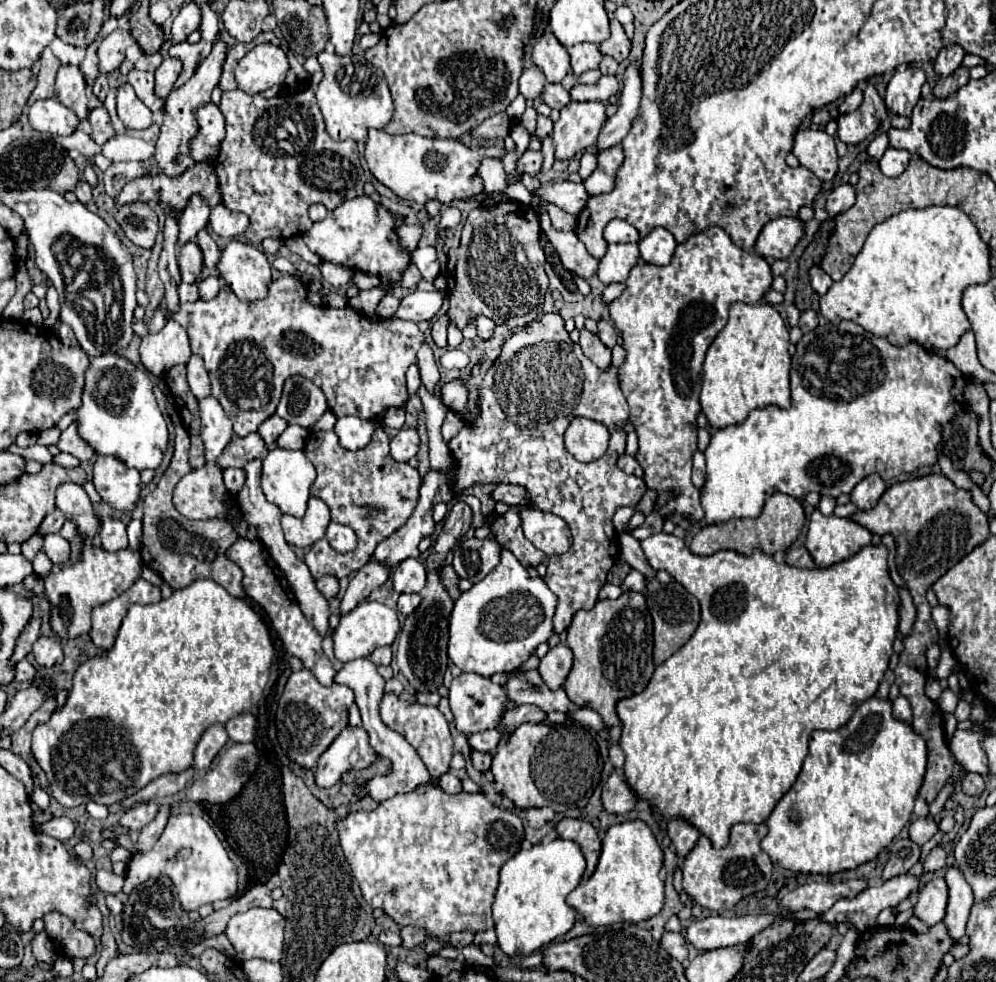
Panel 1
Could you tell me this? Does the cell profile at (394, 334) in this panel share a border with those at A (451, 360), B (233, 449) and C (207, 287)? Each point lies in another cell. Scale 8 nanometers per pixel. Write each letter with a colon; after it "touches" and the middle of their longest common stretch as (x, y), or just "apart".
A: apart
B: touches (246, 435)
C: touches (214, 297)

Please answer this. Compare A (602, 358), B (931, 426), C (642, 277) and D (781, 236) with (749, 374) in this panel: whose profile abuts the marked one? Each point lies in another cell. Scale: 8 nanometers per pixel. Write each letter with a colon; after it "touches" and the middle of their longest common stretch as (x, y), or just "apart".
A: apart
B: touches (769, 404)
C: touches (713, 340)
D: apart

